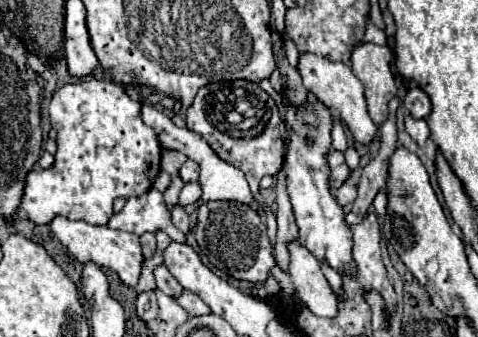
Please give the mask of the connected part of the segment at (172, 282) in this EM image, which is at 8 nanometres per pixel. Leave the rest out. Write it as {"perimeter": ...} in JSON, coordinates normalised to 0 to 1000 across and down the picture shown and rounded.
{"perimeter":[[[343,786],[331,792],[331,798],[322,804],[322,816],[326,816],[326,846],[331,846],[335,864],[343,864],[347,875],[372,881],[372,875],[385,864],[385,852],[356,816],[356,804],[351,804]]]}

